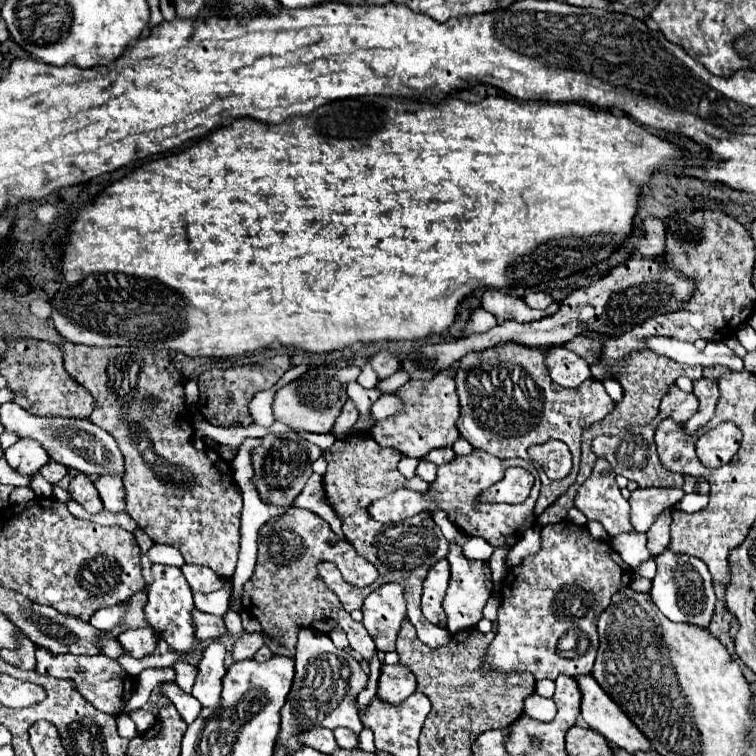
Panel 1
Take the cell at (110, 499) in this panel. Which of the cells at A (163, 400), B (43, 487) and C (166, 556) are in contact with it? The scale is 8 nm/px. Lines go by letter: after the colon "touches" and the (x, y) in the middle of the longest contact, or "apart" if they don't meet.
A: touches (124, 493)
B: apart
C: apart

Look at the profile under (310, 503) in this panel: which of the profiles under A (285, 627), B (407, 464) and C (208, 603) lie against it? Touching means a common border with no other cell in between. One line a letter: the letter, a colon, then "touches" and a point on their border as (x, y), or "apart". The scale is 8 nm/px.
A: touches (323, 519)
B: apart
C: apart

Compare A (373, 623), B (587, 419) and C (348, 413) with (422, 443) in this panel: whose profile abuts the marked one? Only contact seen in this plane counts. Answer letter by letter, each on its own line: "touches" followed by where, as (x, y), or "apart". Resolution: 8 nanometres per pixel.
A: apart
B: touches (459, 407)
C: apart

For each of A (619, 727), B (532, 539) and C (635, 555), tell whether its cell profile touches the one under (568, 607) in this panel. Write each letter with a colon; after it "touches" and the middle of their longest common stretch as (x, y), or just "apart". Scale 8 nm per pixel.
A: touches (582, 674)
B: touches (531, 554)
C: touches (620, 556)

